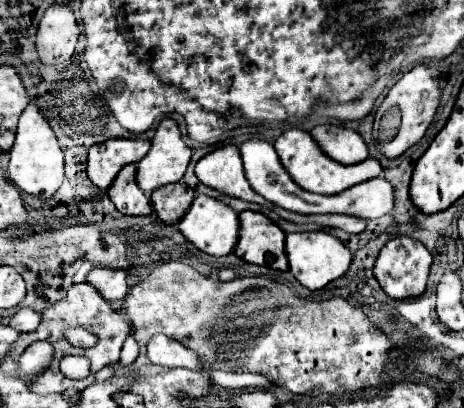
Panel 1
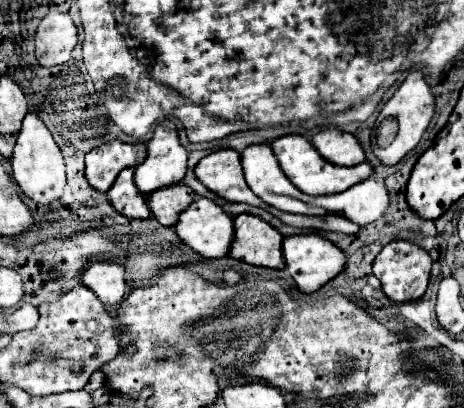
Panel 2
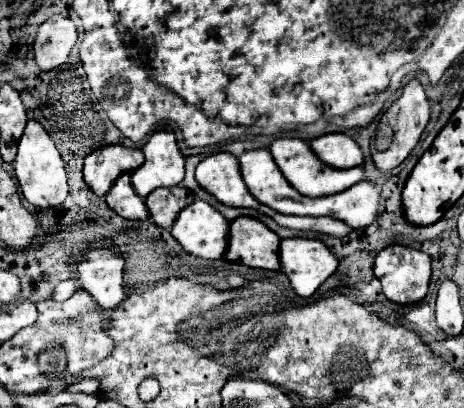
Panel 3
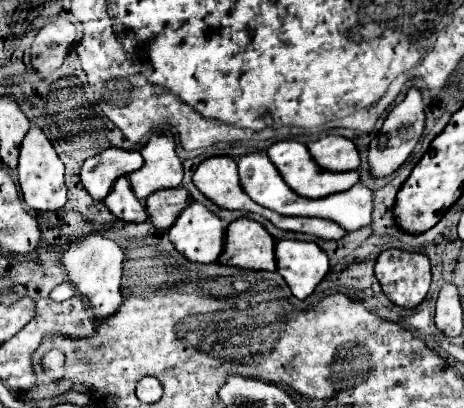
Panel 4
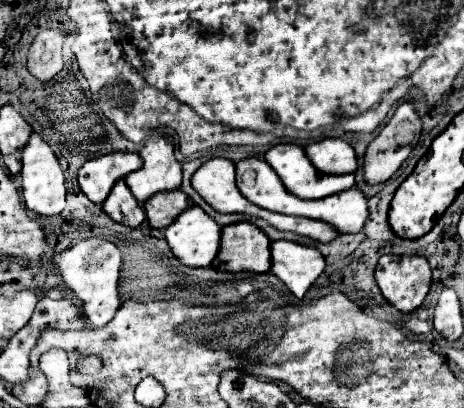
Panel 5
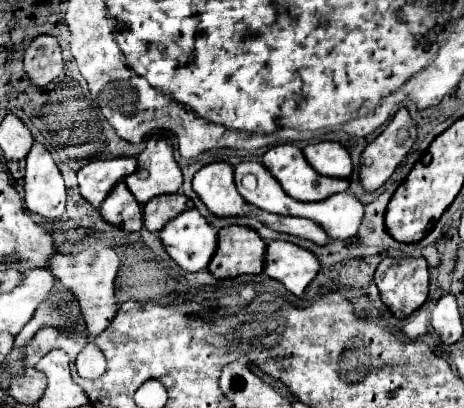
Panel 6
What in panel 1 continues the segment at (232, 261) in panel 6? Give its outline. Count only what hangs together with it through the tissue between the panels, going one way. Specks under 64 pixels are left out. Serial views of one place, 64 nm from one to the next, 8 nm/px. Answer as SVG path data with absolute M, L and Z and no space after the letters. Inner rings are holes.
M246 210L240 214L240 238L234 254L250 264L288 270L284 238L286 232L268 216Z

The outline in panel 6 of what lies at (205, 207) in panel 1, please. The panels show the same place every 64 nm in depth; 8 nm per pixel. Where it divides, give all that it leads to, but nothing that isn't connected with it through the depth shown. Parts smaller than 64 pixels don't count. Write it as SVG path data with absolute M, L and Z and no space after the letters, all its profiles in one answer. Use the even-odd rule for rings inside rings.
M196 208L182 212L160 230L166 252L188 272L206 268L216 252L218 228L214 228Z

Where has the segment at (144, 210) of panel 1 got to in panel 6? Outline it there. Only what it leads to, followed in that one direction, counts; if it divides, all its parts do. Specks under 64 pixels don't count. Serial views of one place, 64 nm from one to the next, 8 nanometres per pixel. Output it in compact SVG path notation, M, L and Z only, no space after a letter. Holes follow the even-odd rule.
M124 182L116 184L116 188L108 194L106 202L100 206L100 214L106 222L126 232L142 228L142 208Z

